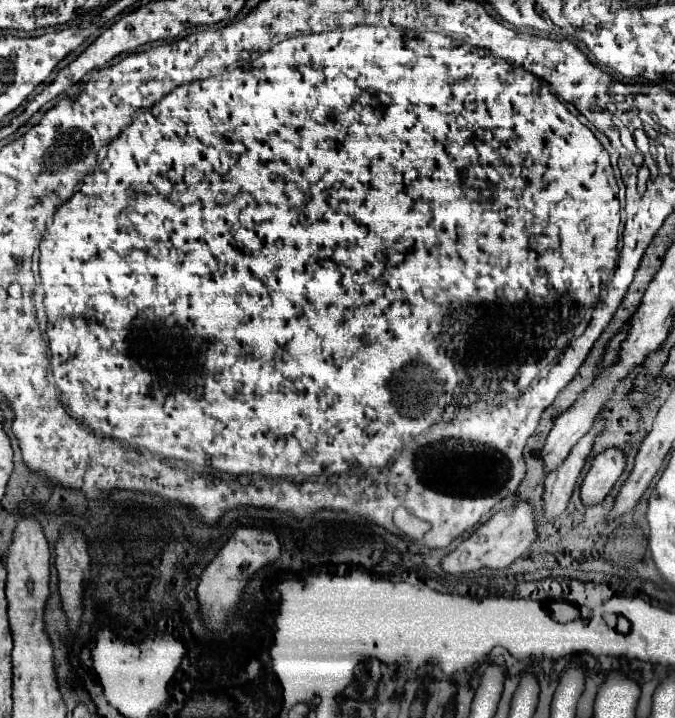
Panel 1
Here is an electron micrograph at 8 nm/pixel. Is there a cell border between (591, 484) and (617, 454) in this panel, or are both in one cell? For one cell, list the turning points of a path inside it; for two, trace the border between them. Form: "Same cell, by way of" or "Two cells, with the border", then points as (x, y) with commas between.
Same cell, by way of (618, 467)

